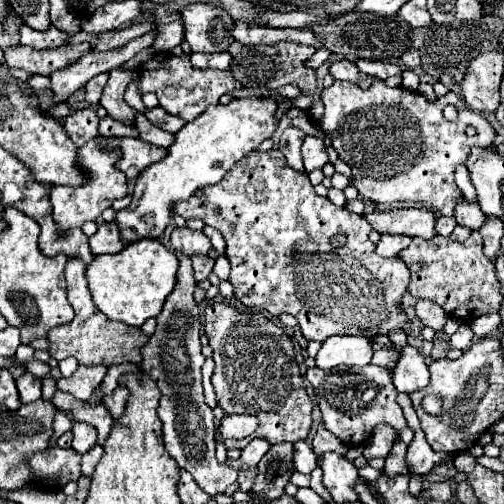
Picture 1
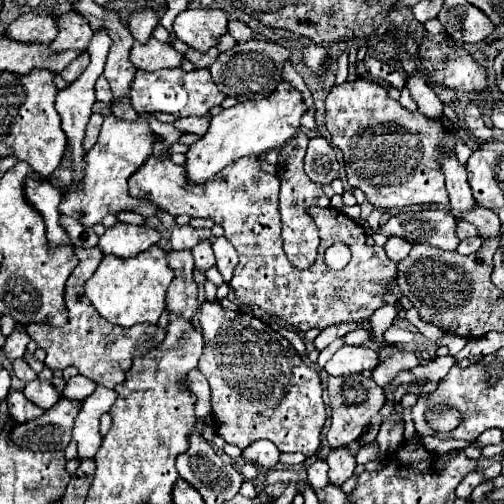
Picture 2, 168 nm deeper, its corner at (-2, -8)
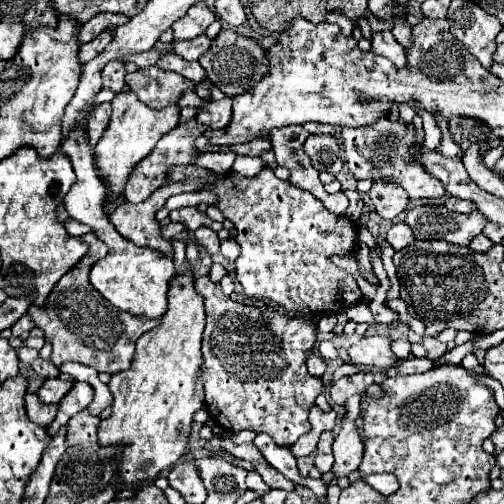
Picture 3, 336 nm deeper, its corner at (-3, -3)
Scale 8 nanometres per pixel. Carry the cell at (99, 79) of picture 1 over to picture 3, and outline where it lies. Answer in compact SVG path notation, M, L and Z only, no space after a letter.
M112 61L112 63L106 63L100 77L102 77L102 83L104 83L104 89L110 89L114 93L120 93L122 87L124 87L124 63L122 61Z

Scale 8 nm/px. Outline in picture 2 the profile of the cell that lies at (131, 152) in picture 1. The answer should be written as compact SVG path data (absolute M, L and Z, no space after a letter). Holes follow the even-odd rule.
M247 156L223 168L215 180L193 184L187 180L183 166L167 160L147 160L129 180L129 194L139 200L149 200L161 206L171 216L191 214L193 218L211 218L225 228L225 238L239 252L239 264L233 272L231 286L241 304L259 306L273 318L281 318L299 332L311 328L327 328L341 322L367 320L383 306L385 288L395 280L397 264L389 260L381 246L365 244L365 230L335 208L311 206L307 212L319 228L321 244L313 266L299 270L289 264L283 252L281 214L279 214L279 176L267 174L259 166L259 158ZM333 242L343 242L351 248L351 262L343 270L325 266L323 256Z

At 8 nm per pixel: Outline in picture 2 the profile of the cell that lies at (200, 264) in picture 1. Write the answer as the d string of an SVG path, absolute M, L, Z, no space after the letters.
M203 240L199 242L195 248L193 248L193 258L195 258L195 266L205 272L207 268L215 266L215 256L213 256L213 250L211 250L211 242L209 240Z

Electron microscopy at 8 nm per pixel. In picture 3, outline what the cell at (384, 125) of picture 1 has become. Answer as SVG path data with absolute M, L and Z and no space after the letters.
M386 115L384 119L378 119L368 127L342 127L340 137L348 169L358 181L360 179L394 181L408 193L410 199L422 199L422 197L430 199L446 195L442 183L434 175L428 175L428 171L424 171L424 167L420 167L418 163L418 151L422 147L416 143L416 129L412 123L404 123L400 117L392 121L390 115Z

